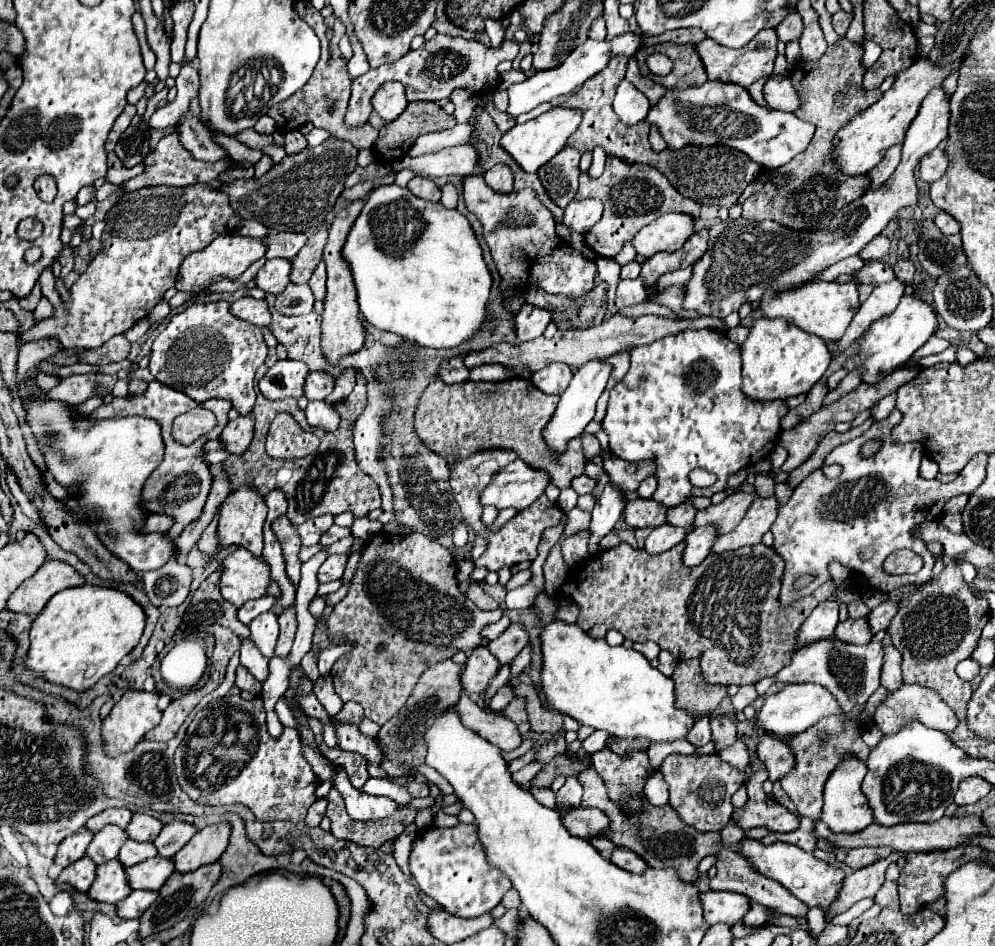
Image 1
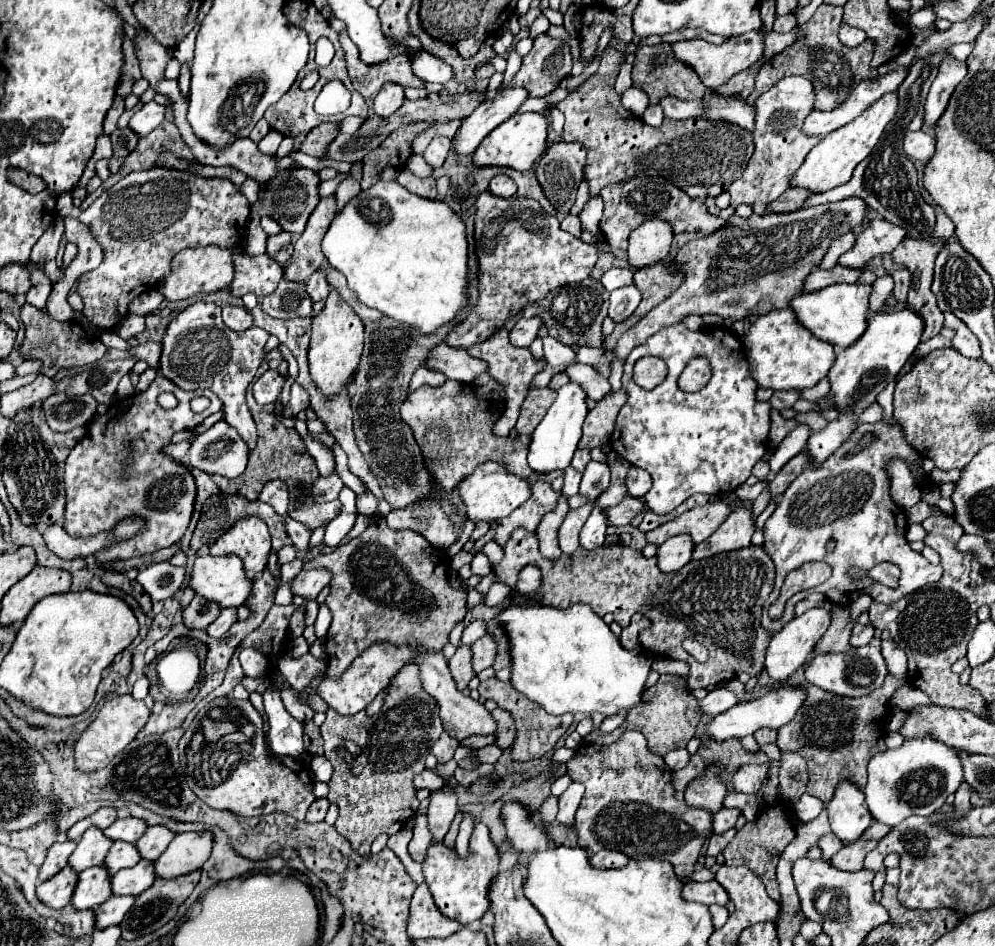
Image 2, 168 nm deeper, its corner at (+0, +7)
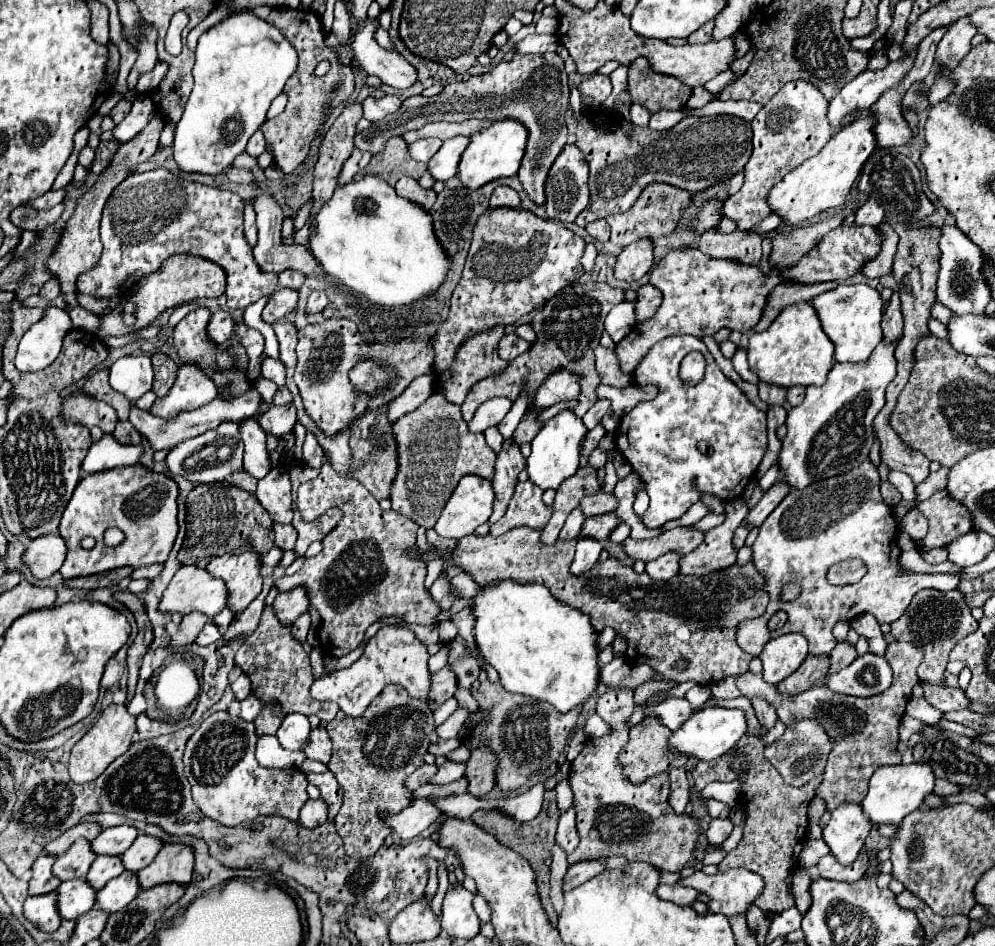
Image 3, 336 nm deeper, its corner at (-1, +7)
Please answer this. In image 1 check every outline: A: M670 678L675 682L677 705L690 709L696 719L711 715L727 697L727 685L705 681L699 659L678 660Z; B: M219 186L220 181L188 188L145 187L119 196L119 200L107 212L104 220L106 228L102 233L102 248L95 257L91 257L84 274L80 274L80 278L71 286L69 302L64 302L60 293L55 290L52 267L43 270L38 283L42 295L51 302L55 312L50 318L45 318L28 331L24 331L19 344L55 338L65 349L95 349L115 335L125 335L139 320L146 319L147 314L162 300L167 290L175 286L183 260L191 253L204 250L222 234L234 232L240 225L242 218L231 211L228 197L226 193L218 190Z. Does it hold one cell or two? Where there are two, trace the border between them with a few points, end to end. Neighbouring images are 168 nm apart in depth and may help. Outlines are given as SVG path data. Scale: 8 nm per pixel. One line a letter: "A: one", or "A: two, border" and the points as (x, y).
A: one
B: one

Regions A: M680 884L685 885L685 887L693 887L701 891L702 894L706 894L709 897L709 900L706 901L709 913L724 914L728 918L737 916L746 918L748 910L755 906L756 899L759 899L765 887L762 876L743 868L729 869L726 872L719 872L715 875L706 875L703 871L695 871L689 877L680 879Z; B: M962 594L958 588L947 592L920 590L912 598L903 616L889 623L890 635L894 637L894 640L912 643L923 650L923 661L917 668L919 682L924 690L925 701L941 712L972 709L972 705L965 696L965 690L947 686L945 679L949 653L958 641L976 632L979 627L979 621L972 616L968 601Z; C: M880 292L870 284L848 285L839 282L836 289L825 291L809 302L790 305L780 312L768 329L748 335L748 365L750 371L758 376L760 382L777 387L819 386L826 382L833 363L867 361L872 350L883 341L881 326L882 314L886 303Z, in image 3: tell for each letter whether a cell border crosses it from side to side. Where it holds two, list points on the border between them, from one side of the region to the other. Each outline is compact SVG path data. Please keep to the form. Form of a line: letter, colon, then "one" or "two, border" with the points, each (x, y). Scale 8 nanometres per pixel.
A: one
B: two, border (920, 682), (926, 681), (931, 684), (946, 686)
C: two, border (809, 301), (815, 310), (823, 332), (833, 345), (833, 358), (835, 360)

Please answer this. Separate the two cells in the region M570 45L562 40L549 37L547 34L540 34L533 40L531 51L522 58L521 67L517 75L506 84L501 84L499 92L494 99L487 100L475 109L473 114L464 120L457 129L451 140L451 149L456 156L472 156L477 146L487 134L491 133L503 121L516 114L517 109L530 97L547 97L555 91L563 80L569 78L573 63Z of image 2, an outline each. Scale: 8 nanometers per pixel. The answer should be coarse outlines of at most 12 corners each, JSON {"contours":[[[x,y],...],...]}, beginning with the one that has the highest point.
{"contours":[[[540,34],[498,91],[547,97],[569,78],[570,45]],[[523,88],[499,91],[464,120],[451,140],[472,156],[487,134],[516,114]]]}

